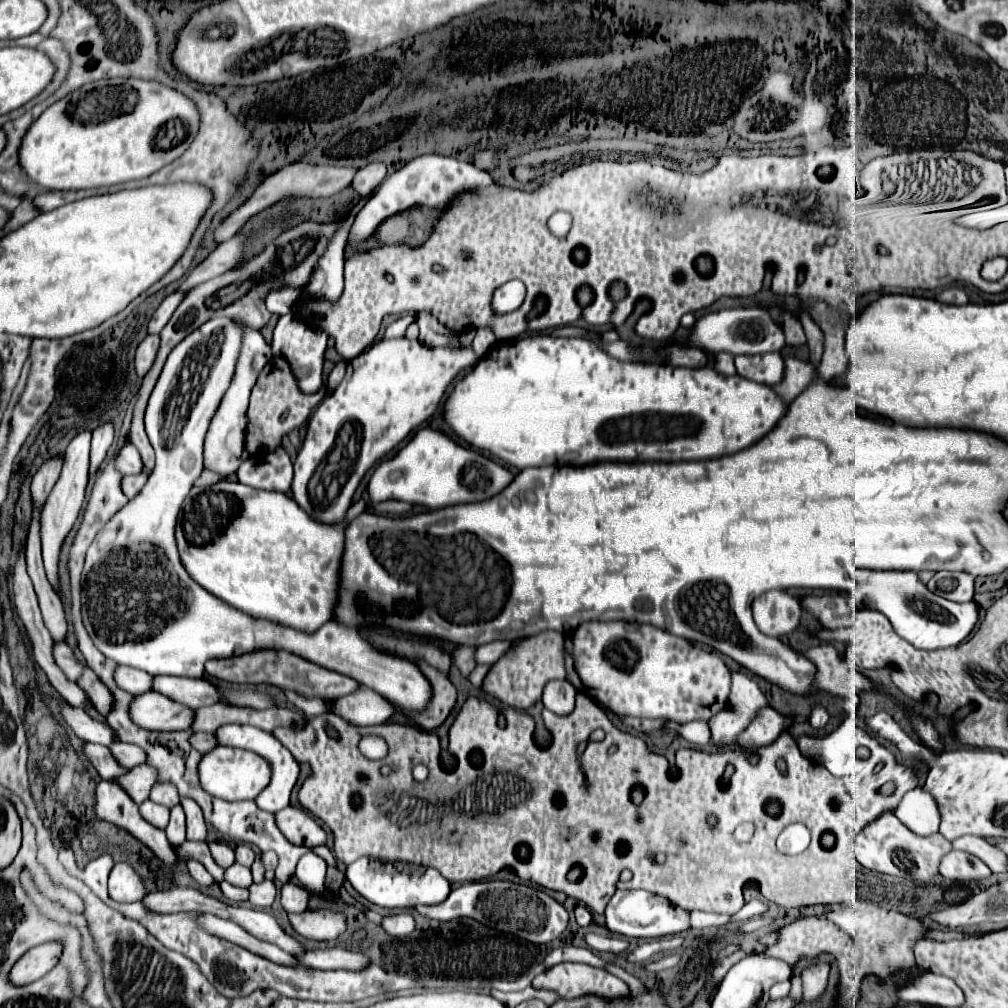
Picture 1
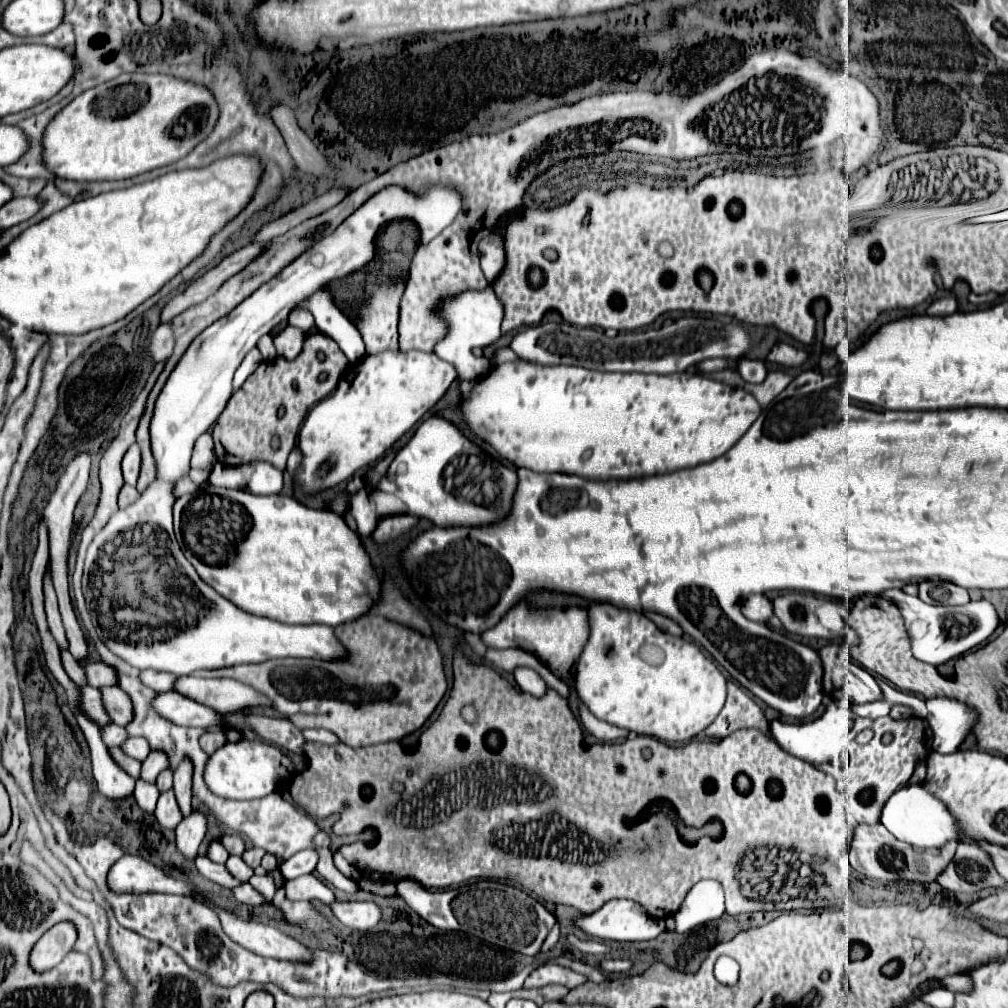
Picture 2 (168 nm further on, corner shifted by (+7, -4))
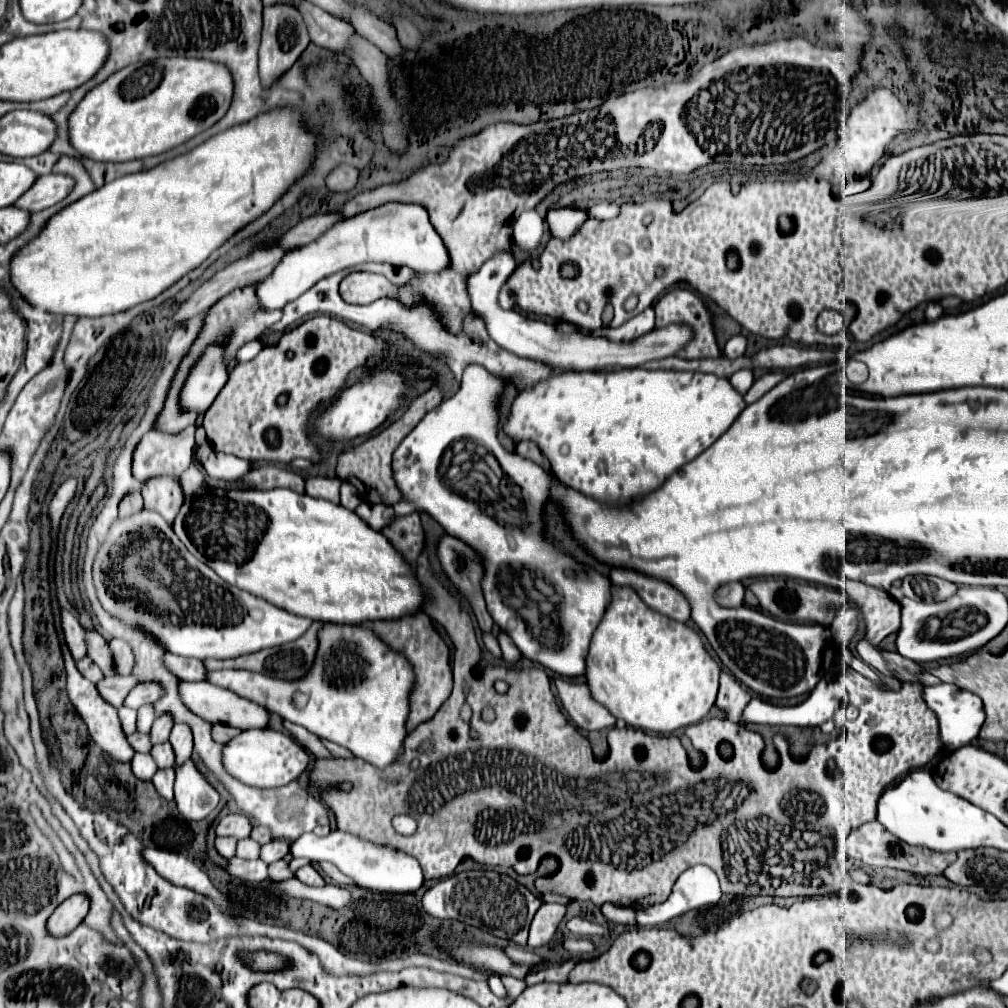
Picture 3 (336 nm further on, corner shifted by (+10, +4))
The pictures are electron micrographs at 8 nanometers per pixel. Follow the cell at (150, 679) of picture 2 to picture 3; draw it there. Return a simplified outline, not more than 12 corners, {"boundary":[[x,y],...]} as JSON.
{"boundary":[[166,653],[164,663],[180,681],[204,681],[200,659]]}

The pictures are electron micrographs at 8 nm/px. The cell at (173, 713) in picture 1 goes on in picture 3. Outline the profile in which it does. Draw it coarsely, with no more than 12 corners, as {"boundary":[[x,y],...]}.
{"boundary":[[180,683],[182,703],[210,723],[268,727],[270,711],[236,693]]}

